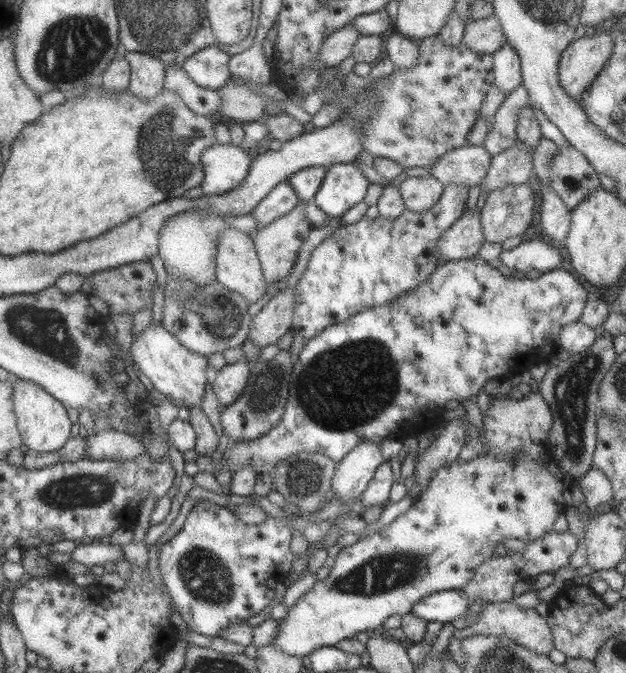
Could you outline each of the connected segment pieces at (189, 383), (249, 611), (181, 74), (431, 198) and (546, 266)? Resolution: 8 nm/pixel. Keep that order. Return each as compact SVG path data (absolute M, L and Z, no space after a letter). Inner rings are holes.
M153 320L140 335L133 339L131 356L140 369L140 374L152 381L154 389L161 393L161 397L176 400L178 404L192 409L201 407L206 396L206 368L208 359L206 356L188 350L171 332L159 325L154 325Z
M202 499L195 503L187 515L182 529L160 549L159 569L167 591L172 597L175 611L186 621L190 631L217 636L223 628L249 619L275 601L276 584L282 583L292 568L296 556L290 549L295 531L303 534L310 544L318 543L330 533L332 521L313 524L308 520L277 520L268 516L262 525L246 525L228 507Z
M167 66L165 88L177 92L182 100L199 115L217 117L222 97L218 91L198 86L180 66Z
M431 176L421 178L407 178L400 184L405 208L421 213L432 208L442 196L444 185Z
M524 239L518 246L510 250L504 249L499 259L509 269L520 272L536 268L545 273L555 268L562 268L562 255L558 252L558 246L538 239Z

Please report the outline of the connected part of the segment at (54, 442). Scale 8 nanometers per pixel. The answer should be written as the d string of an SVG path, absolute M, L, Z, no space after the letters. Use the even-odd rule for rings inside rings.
M16 378L12 388L14 388L14 393L12 393L14 414L23 444L35 452L60 451L71 437L70 431L73 425L65 406L46 390L38 387L38 384L30 381Z

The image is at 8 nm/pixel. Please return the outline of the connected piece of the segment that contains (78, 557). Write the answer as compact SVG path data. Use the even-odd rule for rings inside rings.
M98 541L91 544L78 543L76 549L71 553L71 561L80 562L86 567L106 566L111 562L117 562L125 559L123 548L115 544L113 541L110 544L103 544Z

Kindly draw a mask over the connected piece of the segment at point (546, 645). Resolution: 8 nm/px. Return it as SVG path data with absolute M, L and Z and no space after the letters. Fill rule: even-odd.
M514 599L508 602L484 602L482 605L482 615L476 619L472 625L462 629L453 629L454 641L456 643L471 638L471 636L495 634L505 636L510 640L515 640L518 644L525 646L528 650L536 654L548 654L555 648L554 637L551 633L547 618L542 617L535 609L534 605L524 608Z

